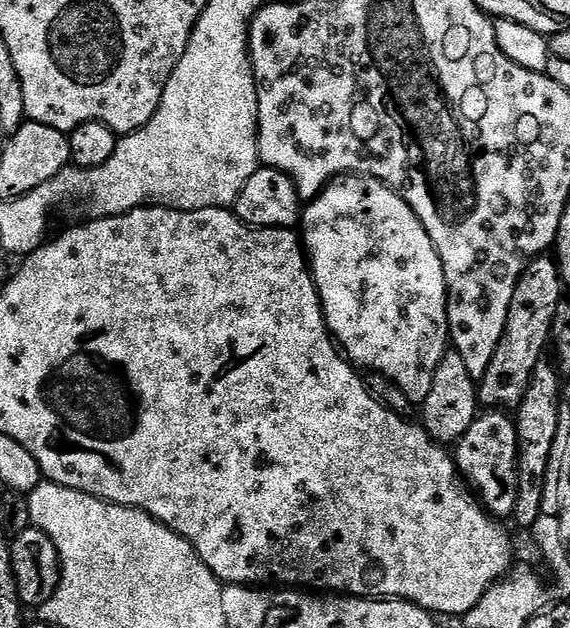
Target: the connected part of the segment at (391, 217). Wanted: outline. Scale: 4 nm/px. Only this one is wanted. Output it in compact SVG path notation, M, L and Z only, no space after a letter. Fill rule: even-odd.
M348 175L343 179L333 181L315 199L303 206L298 229L302 234L302 248L312 274L312 282L315 283L320 296L324 321L328 325L328 331L332 334L337 346L342 350L343 356L353 366L359 367L361 370L373 369L374 372L381 373L386 380L393 381L404 392L406 400L413 401L416 407L423 406L426 395L430 395L430 383L434 383L434 371L438 367L438 363L444 358L444 354L449 352L450 349L450 338L446 328L448 323L446 275L442 267L440 252L434 247L426 227L422 227L422 223L414 215L414 211L409 205L381 181L375 181L373 177Z

